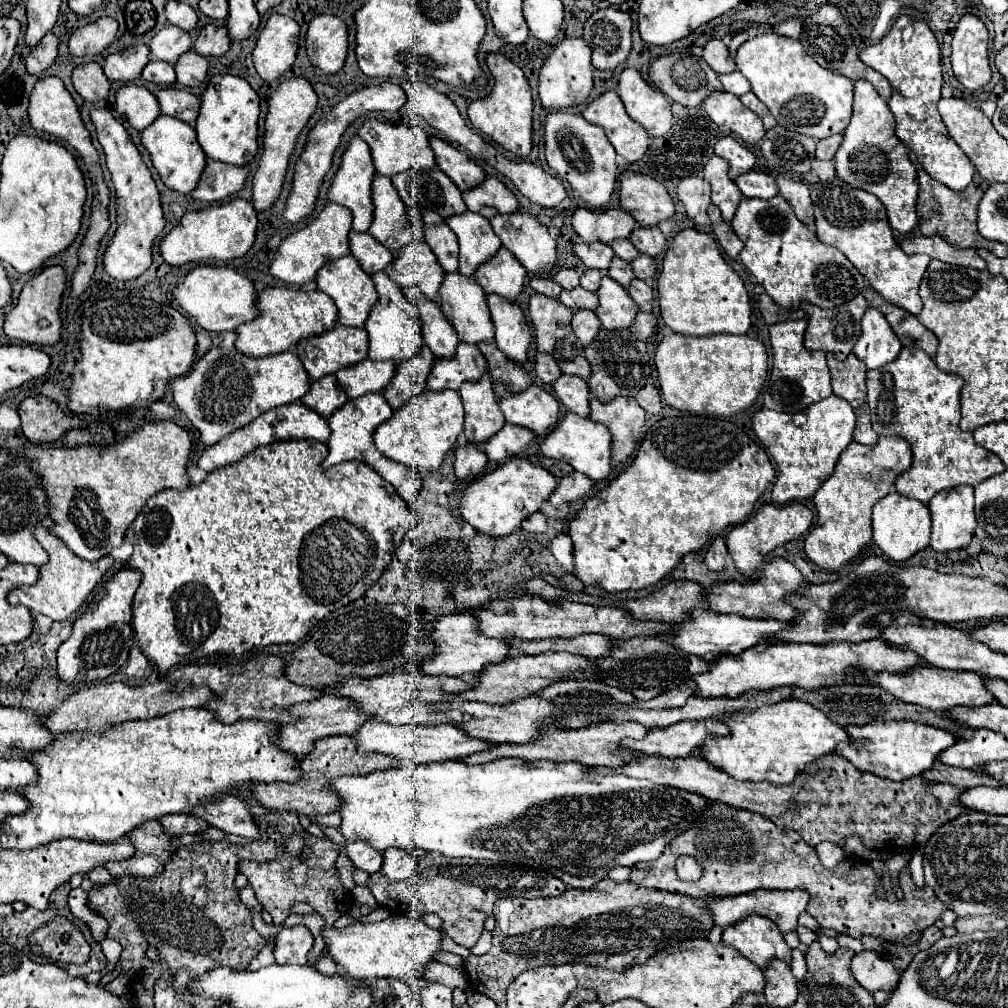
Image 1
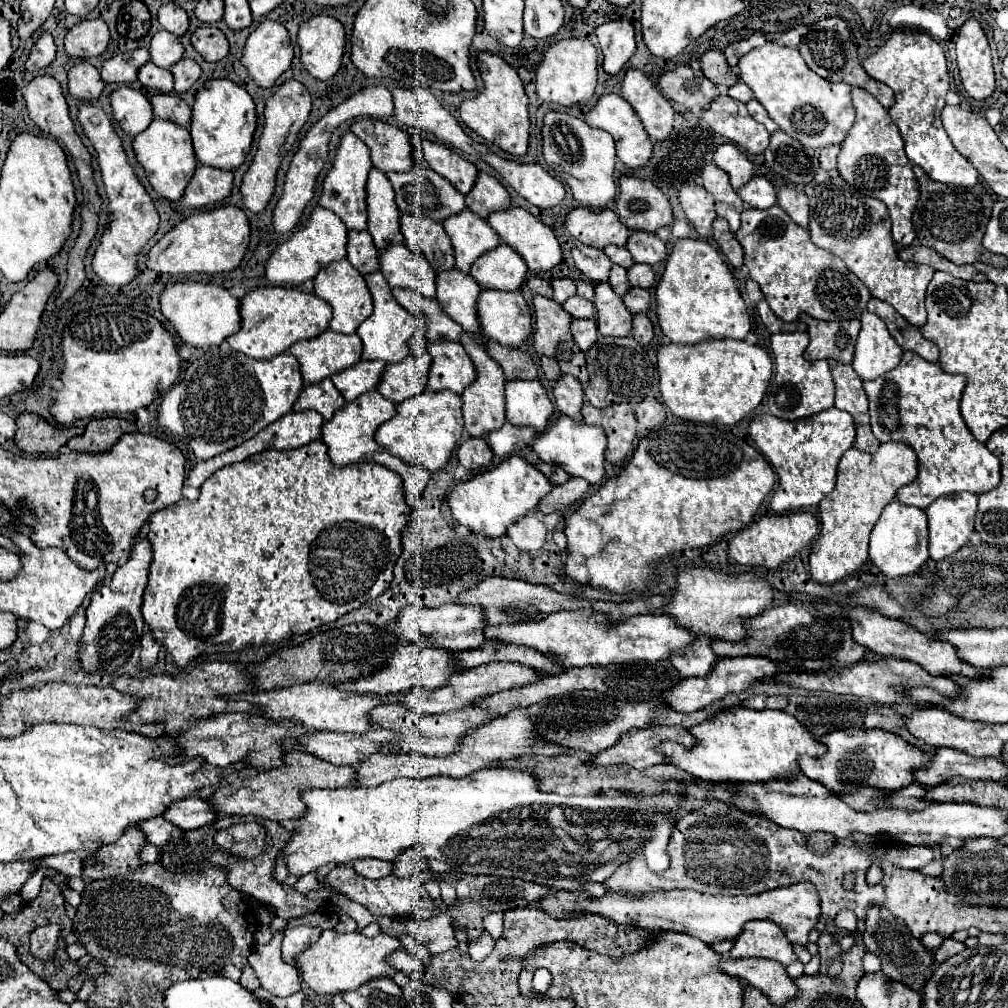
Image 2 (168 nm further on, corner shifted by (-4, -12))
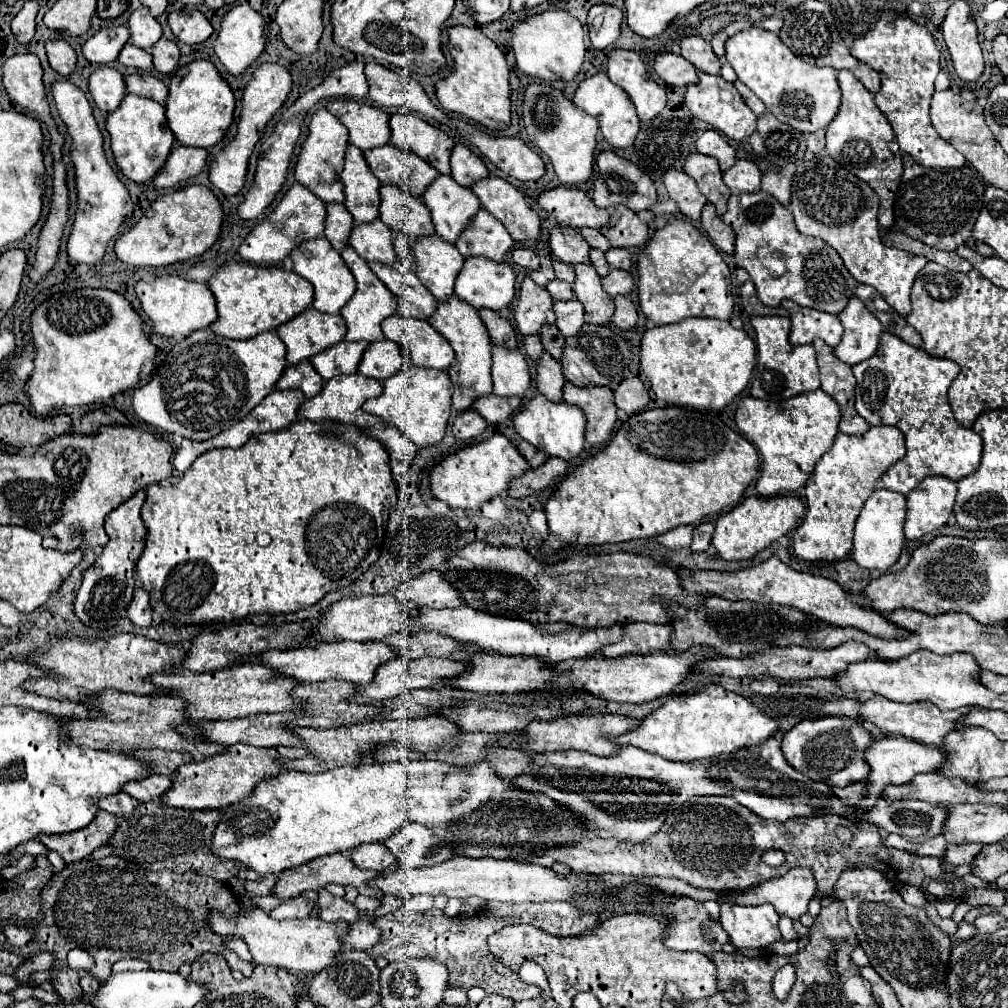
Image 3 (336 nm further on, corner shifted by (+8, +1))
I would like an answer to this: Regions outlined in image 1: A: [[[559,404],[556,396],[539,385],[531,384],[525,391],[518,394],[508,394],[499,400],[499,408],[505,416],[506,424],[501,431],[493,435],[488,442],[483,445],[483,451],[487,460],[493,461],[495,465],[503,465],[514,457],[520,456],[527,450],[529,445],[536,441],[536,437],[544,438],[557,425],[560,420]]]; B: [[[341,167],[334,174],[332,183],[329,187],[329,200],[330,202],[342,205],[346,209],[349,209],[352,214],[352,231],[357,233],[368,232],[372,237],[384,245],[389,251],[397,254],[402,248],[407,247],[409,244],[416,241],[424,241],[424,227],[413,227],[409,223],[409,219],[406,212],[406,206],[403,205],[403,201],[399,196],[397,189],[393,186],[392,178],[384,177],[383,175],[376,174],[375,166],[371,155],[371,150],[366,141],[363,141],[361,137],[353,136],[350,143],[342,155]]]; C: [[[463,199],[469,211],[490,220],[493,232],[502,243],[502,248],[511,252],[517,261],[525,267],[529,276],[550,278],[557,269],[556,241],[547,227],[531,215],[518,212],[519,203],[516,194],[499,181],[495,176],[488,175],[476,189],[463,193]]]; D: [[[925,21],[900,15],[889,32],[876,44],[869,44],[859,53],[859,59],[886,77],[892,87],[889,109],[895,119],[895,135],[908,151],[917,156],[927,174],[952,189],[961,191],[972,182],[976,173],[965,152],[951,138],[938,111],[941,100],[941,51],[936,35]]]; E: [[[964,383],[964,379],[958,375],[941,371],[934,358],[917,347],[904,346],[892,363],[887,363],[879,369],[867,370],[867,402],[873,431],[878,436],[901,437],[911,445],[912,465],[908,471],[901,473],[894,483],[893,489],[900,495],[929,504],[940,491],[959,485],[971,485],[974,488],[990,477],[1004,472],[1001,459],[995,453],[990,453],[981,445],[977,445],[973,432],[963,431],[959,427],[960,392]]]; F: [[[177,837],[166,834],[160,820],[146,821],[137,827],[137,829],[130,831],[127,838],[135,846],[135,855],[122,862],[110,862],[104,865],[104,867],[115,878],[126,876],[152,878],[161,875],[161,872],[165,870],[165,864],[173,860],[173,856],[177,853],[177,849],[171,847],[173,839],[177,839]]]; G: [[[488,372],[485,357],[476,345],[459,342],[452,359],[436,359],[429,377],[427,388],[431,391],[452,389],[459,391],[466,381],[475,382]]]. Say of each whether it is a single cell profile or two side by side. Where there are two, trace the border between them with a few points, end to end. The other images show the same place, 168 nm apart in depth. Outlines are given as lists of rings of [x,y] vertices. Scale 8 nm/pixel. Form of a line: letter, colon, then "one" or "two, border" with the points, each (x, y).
A: two, border (506, 423), (510, 422), (524, 426), (536, 436)
B: two, border (376, 174), (372, 178), (371, 184), (373, 211), (368, 232)
C: two, border (517, 212), (496, 214), (489, 219)
D: one
E: one
F: one
G: one

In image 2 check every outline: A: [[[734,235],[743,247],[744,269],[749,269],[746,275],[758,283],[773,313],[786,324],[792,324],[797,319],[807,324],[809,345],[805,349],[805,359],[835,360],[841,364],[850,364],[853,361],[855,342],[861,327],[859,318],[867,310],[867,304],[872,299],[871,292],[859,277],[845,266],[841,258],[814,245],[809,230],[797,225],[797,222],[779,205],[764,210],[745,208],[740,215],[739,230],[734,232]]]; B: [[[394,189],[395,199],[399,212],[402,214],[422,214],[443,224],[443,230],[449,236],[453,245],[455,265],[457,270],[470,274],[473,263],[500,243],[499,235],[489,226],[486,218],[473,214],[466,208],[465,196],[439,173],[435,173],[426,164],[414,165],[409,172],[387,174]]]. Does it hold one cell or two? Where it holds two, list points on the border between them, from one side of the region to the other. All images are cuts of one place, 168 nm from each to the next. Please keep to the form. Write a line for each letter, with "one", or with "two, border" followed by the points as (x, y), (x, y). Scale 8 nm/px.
A: two, border (798, 318), (802, 312), (806, 312), (814, 318), (821, 320), (858, 319)
B: two, border (465, 209), (451, 214), (441, 222)

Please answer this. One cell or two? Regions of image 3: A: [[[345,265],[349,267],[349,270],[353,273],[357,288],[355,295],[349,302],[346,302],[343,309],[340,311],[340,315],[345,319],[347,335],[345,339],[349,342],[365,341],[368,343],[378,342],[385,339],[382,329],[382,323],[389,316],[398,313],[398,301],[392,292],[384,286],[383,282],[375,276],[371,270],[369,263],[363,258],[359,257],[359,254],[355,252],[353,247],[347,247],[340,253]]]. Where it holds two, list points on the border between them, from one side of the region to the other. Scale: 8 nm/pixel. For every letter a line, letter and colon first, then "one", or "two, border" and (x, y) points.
A: one

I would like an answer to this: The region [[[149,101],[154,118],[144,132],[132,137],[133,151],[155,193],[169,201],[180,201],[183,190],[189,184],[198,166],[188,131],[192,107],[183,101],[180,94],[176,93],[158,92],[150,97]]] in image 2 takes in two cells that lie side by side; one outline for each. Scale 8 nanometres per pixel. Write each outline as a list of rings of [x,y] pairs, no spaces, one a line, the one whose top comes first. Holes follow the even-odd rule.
[[[176,93],[154,94],[149,98],[154,116],[166,121],[172,121],[189,128],[191,122],[191,106],[183,101],[182,96]]]
[[[154,116],[144,132],[132,137],[132,146],[135,157],[145,170],[147,180],[152,189],[155,189],[155,193],[169,201],[180,201],[183,190],[189,184],[198,166],[188,128]]]

